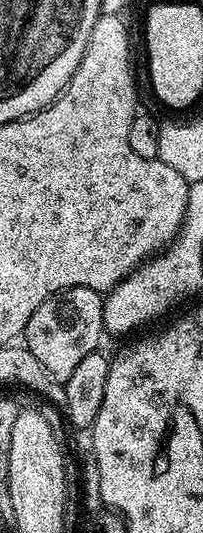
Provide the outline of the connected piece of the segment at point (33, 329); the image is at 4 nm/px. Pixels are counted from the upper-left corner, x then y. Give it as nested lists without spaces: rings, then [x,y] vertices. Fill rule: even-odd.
[[[73,287],[45,299],[45,303],[33,311],[33,319],[29,319],[27,324],[25,348],[37,355],[37,360],[43,364],[45,371],[49,371],[49,375],[66,383],[77,363],[100,348],[99,340],[105,337],[104,300],[104,294],[89,287]]]

